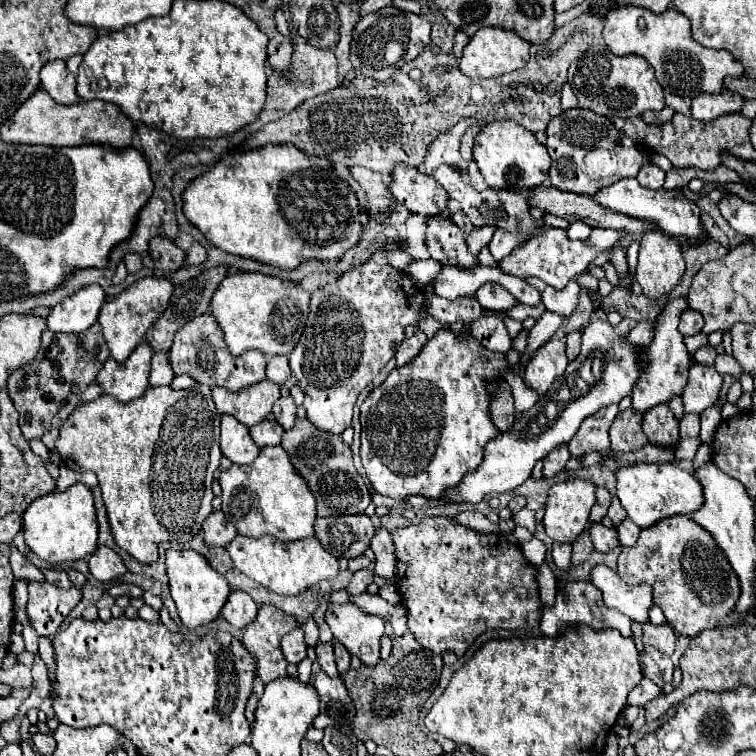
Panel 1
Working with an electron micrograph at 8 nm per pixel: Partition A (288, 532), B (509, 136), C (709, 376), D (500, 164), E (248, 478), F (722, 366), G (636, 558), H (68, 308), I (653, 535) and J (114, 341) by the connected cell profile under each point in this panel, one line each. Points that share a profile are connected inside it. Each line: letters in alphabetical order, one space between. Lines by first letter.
A E
B D
C
F
G I
H
J

